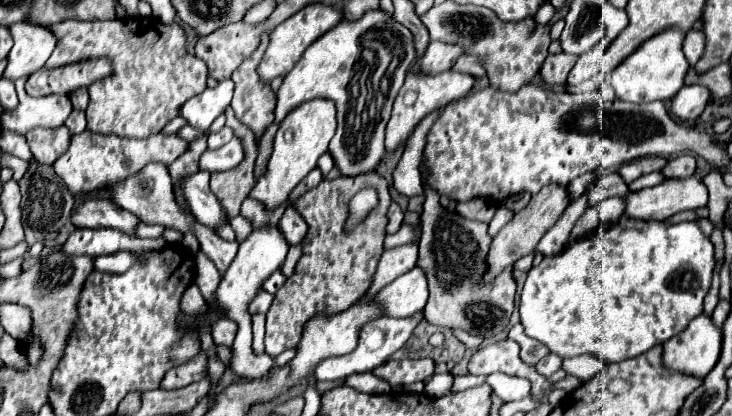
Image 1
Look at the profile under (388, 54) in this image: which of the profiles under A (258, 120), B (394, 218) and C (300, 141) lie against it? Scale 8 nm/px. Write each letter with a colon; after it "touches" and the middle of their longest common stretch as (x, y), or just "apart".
A: touches (274, 107)
B: apart
C: touches (318, 98)

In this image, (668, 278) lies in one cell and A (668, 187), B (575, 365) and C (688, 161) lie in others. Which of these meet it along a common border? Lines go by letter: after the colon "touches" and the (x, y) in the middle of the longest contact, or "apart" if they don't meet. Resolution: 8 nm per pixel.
A: touches (642, 219)
B: touches (586, 354)
C: apart

